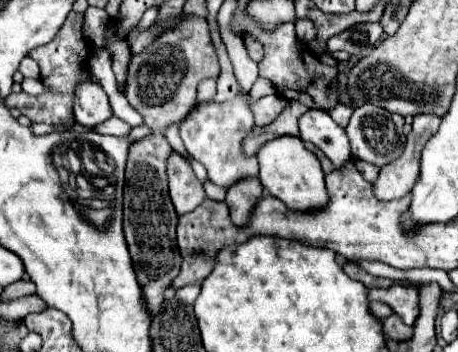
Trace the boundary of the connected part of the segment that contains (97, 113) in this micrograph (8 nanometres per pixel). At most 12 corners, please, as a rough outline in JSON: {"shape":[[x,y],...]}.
{"shape":[[77,83],[75,121],[95,127],[113,115],[99,83]]}

